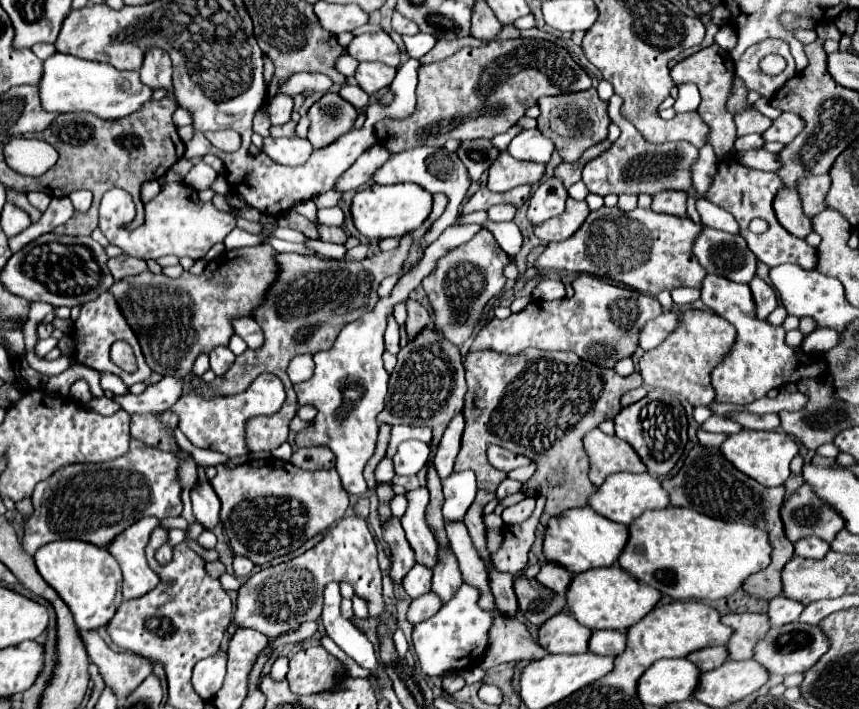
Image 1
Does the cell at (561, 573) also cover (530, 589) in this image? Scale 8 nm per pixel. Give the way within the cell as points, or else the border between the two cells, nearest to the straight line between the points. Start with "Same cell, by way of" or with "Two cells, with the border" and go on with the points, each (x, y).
Two cells, with the border (536, 579), (541, 585), (543, 585), (543, 587), (546, 587), (547, 589), (553, 590), (554, 592), (557, 592), (559, 595), (564, 596)

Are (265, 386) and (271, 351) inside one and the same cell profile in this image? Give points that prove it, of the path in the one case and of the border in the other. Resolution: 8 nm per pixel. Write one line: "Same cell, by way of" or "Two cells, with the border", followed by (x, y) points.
Two cells, with the border (227, 396), (243, 393), (262, 374), (277, 376), (281, 379), (286, 393), (286, 399), (281, 409), (274, 415), (256, 416), (247, 421)

